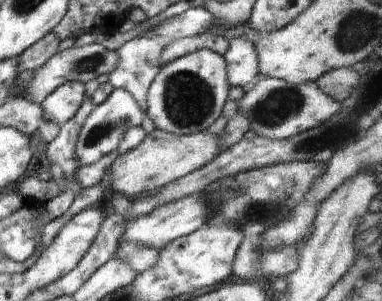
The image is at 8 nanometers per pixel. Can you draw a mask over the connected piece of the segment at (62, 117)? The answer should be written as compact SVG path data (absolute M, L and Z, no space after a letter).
M67 81L58 86L40 104L44 112L43 121L61 126L71 120L85 100L84 91L84 84L80 82Z

